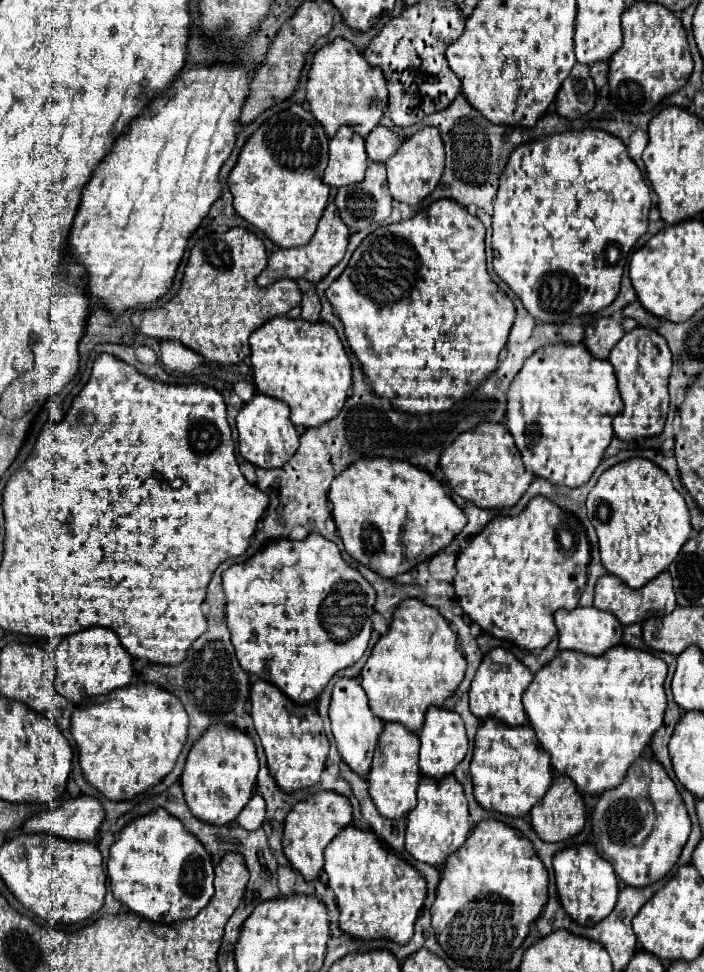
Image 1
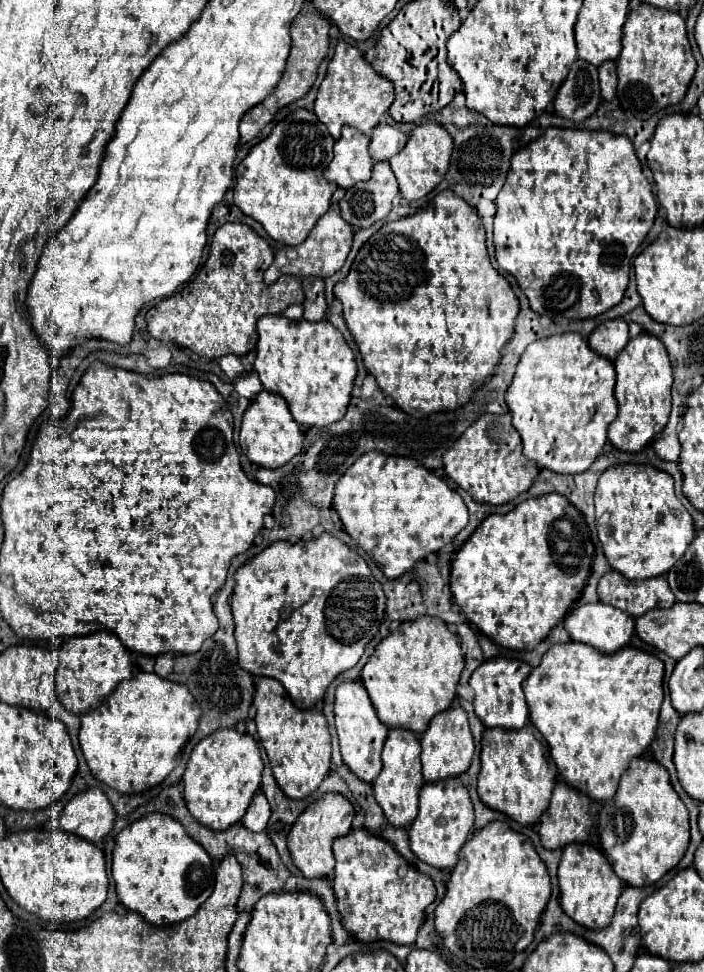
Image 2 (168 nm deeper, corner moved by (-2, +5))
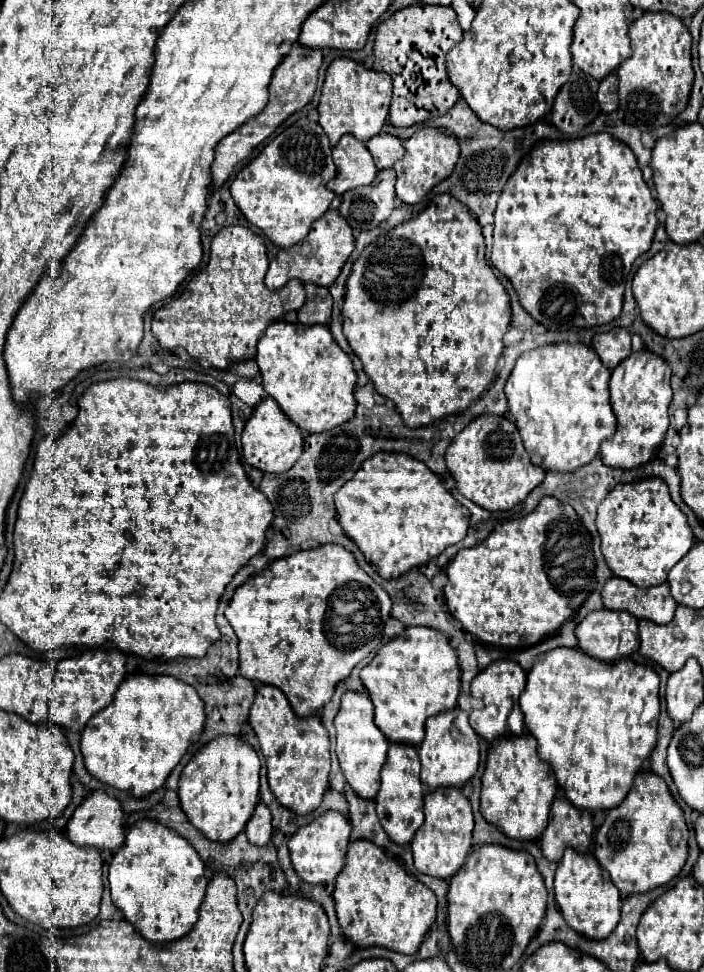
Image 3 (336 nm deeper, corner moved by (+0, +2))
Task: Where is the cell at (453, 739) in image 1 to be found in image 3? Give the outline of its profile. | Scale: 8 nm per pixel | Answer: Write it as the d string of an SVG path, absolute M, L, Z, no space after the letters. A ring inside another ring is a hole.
M453 708L449 712L441 712L427 720L427 734L419 748L421 758L421 782L425 788L435 790L439 786L455 786L461 788L479 766L479 738L475 730L469 726L467 712Z

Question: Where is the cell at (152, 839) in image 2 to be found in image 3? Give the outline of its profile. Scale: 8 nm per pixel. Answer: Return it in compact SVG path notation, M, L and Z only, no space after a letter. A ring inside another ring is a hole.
M139 820L127 830L123 846L115 852L113 862L109 864L109 888L113 904L125 914L137 932L151 942L171 942L185 936L197 920L197 910L207 888L205 864L199 854L195 854L195 848L183 836L175 834L175 830L155 820Z

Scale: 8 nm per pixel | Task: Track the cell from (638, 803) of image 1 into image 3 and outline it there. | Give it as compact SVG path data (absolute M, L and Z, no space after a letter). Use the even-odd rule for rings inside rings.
M653 772L635 774L633 786L631 786L629 794L625 796L625 800L607 812L605 822L597 830L595 858L609 872L613 884L619 888L619 892L623 896L647 892L651 888L667 884L671 878L675 878L681 872L681 868L687 860L687 826L685 826L683 810L671 796L663 778L659 778Z

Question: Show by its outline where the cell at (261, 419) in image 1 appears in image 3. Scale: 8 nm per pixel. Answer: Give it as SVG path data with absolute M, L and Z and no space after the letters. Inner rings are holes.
M273 398L261 400L259 406L253 408L253 414L245 422L243 434L241 434L241 444L243 444L243 458L249 466L259 468L263 472L271 474L283 474L289 470L301 456L303 450L303 434L301 430L283 414L279 404Z

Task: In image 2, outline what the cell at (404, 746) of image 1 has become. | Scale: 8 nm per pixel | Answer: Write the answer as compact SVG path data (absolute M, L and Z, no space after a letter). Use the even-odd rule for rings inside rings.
M389 729L389 737L383 747L383 769L373 783L373 791L379 807L383 809L383 815L393 827L407 827L417 817L417 803L419 803L417 799L419 799L419 789L423 787L419 753L421 753L421 743L417 735L403 729Z

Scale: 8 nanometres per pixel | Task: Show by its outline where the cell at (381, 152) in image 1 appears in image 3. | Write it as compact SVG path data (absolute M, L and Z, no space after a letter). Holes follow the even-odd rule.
M377 134L367 142L367 148L375 160L375 166L381 168L391 168L399 158L403 158L405 148L401 138L393 134Z

